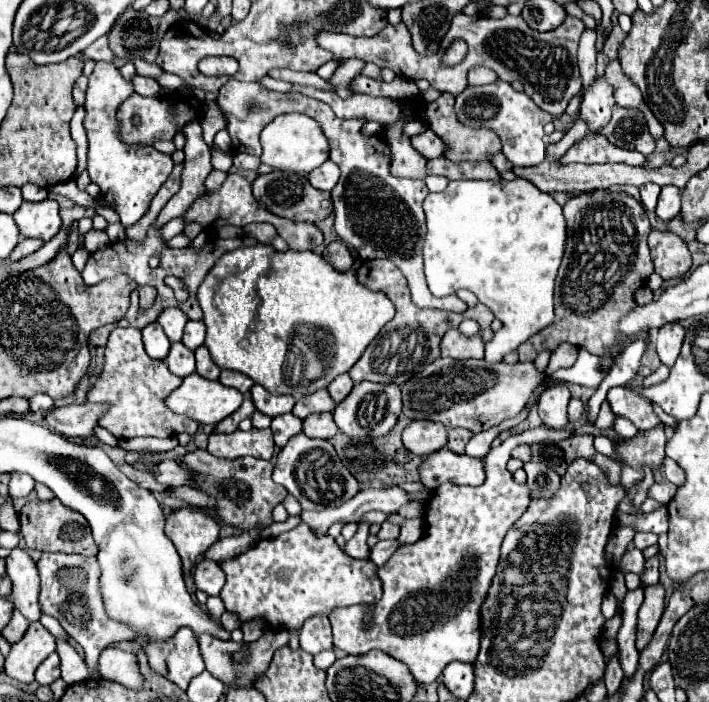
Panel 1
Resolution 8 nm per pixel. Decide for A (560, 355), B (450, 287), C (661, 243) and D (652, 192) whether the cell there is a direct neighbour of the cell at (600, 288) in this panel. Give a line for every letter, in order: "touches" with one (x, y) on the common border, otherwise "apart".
A: touches (564, 342)
B: touches (555, 281)
C: touches (649, 249)
D: touches (643, 208)

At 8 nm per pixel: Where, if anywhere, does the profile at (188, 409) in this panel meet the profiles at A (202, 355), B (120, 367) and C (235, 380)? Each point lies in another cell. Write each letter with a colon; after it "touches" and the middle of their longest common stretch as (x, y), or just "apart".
A: touches (205, 378)
B: touches (175, 412)
C: touches (231, 387)

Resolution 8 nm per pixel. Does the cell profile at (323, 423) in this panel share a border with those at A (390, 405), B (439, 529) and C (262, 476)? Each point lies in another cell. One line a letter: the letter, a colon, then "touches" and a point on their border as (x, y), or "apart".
A: touches (334, 420)
B: apart
C: apart

